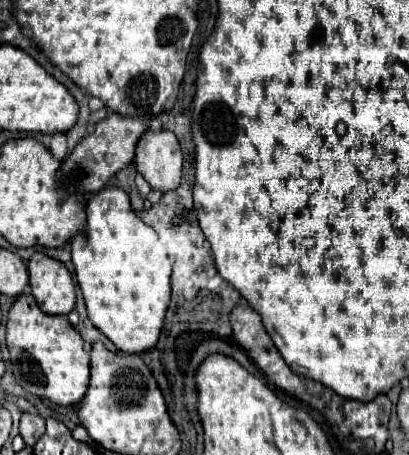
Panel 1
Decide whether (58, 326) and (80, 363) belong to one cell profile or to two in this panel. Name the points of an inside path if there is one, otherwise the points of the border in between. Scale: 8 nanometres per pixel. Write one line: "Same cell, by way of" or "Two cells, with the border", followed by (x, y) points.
Same cell, by way of (70, 345)

